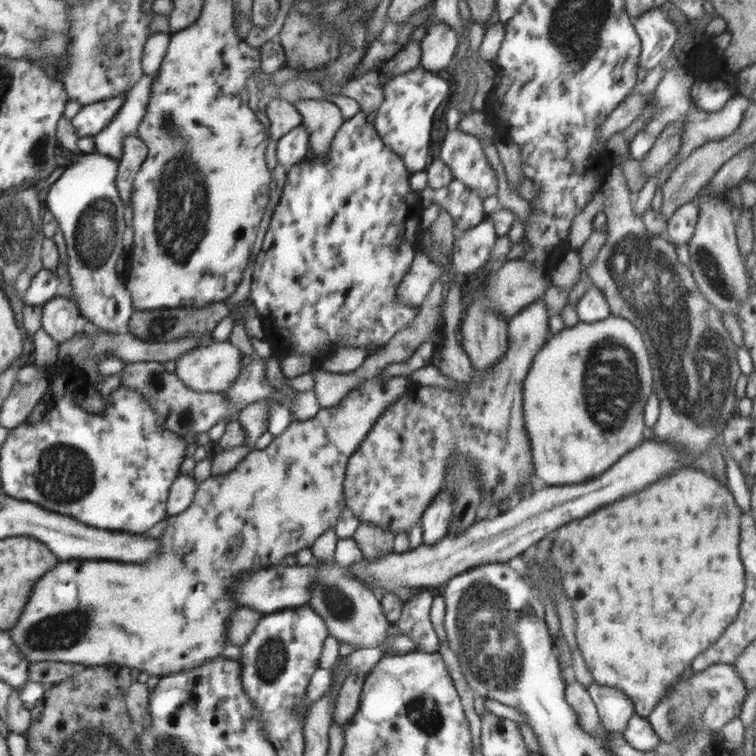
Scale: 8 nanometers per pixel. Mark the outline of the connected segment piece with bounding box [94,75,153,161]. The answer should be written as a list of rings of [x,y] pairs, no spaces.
[[[143,75],[131,89],[127,89],[121,108],[118,108],[117,112],[113,114],[113,118],[107,122],[105,130],[101,130],[94,137],[96,143],[94,152],[105,154],[117,161],[121,158],[124,138],[136,134],[136,130],[145,116],[149,96],[152,96],[149,94],[153,84],[152,78]]]

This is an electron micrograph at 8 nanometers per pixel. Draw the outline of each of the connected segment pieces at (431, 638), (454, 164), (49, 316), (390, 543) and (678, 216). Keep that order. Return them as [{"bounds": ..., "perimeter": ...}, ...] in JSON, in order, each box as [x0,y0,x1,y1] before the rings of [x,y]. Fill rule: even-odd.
[{"bounds":[395,589,438,653],"perimeter":[[[427,589],[413,591],[403,602],[400,617],[395,622],[401,634],[409,637],[416,644],[417,650],[423,653],[436,652],[438,645],[428,615],[431,602],[433,595]]]},{"bounds":[438,128,497,199],"perimeter":[[[457,128],[447,130],[438,150],[438,159],[451,170],[453,180],[462,182],[481,199],[497,194],[495,171],[487,163],[476,136]]]},{"bounds":[43,296,82,344],"perimeter":[[[57,296],[43,306],[43,329],[59,344],[81,331],[82,319],[81,310],[74,299]]]},{"bounds":[351,522,394,562],"perimeter":[[[360,522],[351,538],[357,544],[362,558],[371,562],[394,553],[394,536],[389,529]]]},{"bounds":[665,200,699,245],"perimeter":[[[691,200],[679,206],[669,217],[665,225],[666,237],[673,244],[688,245],[691,234],[695,230],[695,226],[699,217],[699,211],[695,200]]]}]

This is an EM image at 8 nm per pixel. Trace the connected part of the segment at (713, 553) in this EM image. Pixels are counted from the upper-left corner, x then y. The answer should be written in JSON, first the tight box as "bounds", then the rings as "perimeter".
{"bounds":[548,467,745,718],"perimeter":[[[685,467],[670,472],[665,478],[659,478],[653,486],[647,486],[637,494],[625,496],[613,504],[605,504],[593,510],[593,514],[587,514],[577,522],[565,523],[551,534],[552,546],[548,556],[551,556],[552,566],[561,576],[562,590],[571,602],[575,620],[575,642],[581,652],[581,658],[595,683],[600,686],[614,687],[629,698],[634,706],[634,714],[647,718],[659,700],[659,696],[665,695],[670,690],[670,686],[679,680],[681,672],[692,664],[691,660],[709,648],[735,618],[745,584],[744,568],[741,568],[741,560],[737,554],[737,542],[739,542],[737,526],[739,526],[739,508],[735,506],[727,488],[723,490],[719,482],[713,480],[705,469]]]}

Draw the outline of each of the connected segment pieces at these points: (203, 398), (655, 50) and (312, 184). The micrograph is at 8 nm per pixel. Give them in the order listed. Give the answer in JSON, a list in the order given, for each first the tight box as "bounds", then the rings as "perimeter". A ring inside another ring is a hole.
[{"bounds":[119,362,239,437],"perimeter":[[[160,362],[127,363],[119,372],[119,380],[120,386],[125,386],[125,388],[129,386],[129,390],[141,392],[147,398],[147,405],[154,411],[156,422],[169,430],[169,433],[179,437],[207,433],[209,427],[214,426],[217,420],[235,418],[239,412],[228,400],[225,400],[227,397],[225,391],[193,392],[193,390],[185,388],[185,384],[172,371],[165,370],[163,363]]]},{"bounds":[633,7,677,71],"perimeter":[[[665,7],[655,8],[634,17],[633,26],[641,39],[641,67],[650,71],[661,64],[677,40],[677,30],[669,21]]]},{"bounds":[248,110,423,358],"perimeter":[[[359,110],[355,115],[343,121],[339,132],[336,133],[329,145],[329,153],[325,153],[323,157],[307,156],[307,161],[301,161],[286,170],[282,193],[272,210],[272,215],[268,217],[268,221],[264,225],[263,235],[260,237],[261,248],[257,253],[253,272],[251,272],[248,298],[252,301],[252,305],[261,319],[265,341],[268,342],[270,350],[281,354],[282,358],[288,354],[303,355],[307,352],[315,352],[317,350],[315,344],[325,344],[325,342],[339,342],[341,346],[347,342],[349,344],[353,342],[355,348],[367,348],[369,350],[367,355],[375,354],[375,352],[379,352],[380,348],[383,348],[385,342],[389,342],[389,338],[395,332],[399,332],[401,328],[411,324],[411,320],[417,316],[419,305],[401,303],[399,299],[395,299],[395,290],[401,284],[401,278],[407,274],[409,264],[417,253],[416,243],[419,238],[415,234],[417,234],[419,217],[423,210],[421,199],[417,197],[419,192],[413,192],[407,184],[411,172],[407,172],[404,161],[383,142],[380,135],[376,133],[373,123],[365,121],[366,115]]]}]

